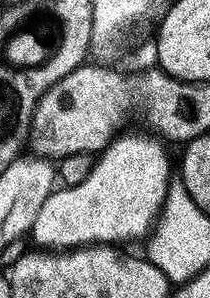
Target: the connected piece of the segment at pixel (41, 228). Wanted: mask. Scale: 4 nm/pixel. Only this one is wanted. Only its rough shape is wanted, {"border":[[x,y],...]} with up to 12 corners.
{"border":[[153,132],[115,136],[55,188],[35,246],[149,234],[172,178]]}

